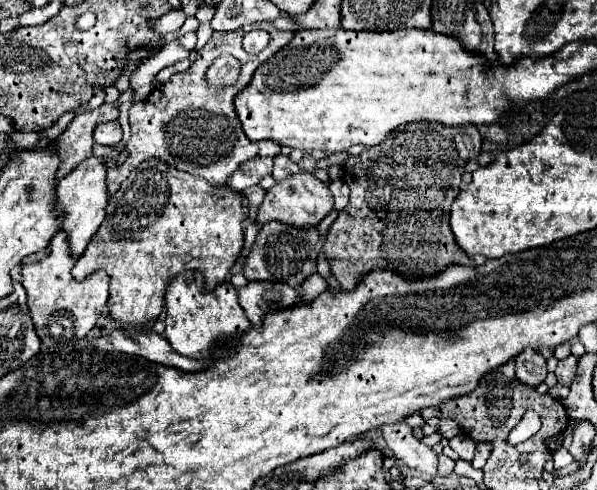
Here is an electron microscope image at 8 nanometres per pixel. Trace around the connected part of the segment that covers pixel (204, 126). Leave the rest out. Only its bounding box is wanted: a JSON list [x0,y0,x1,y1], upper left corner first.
[107,22,295,193]

